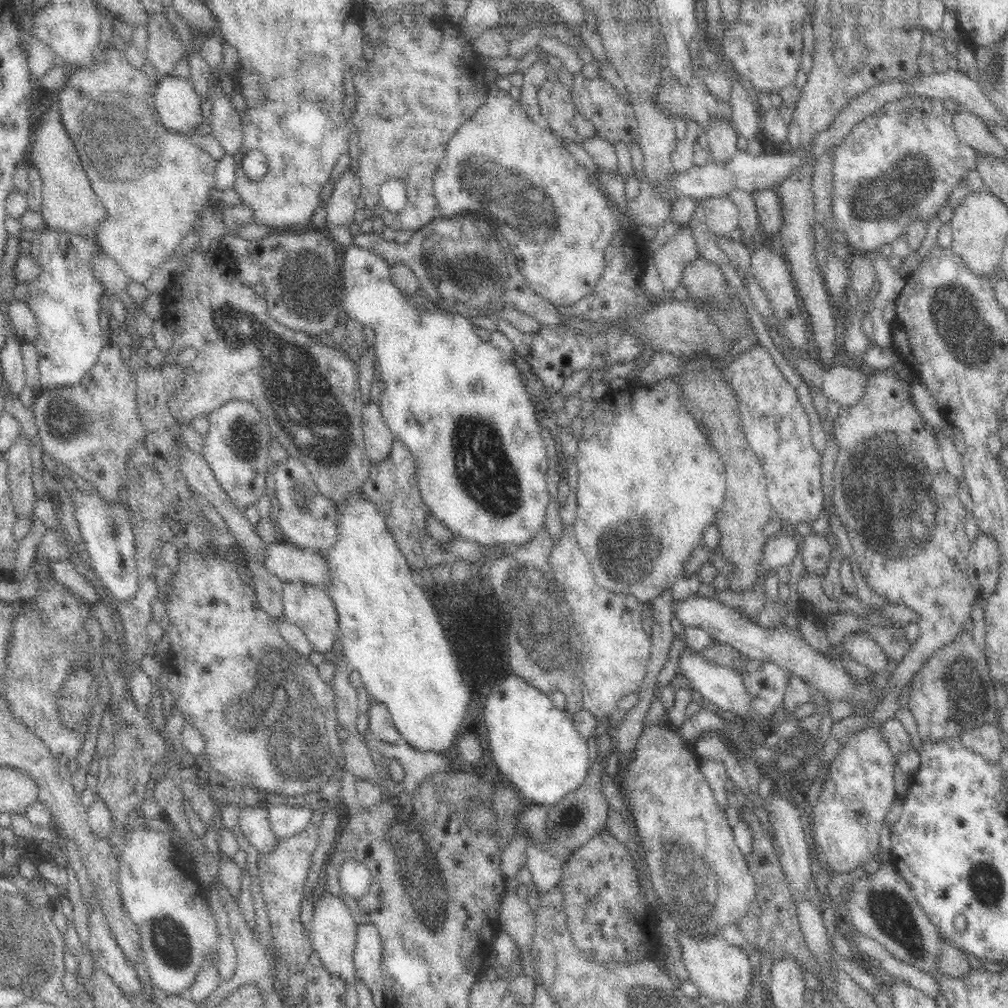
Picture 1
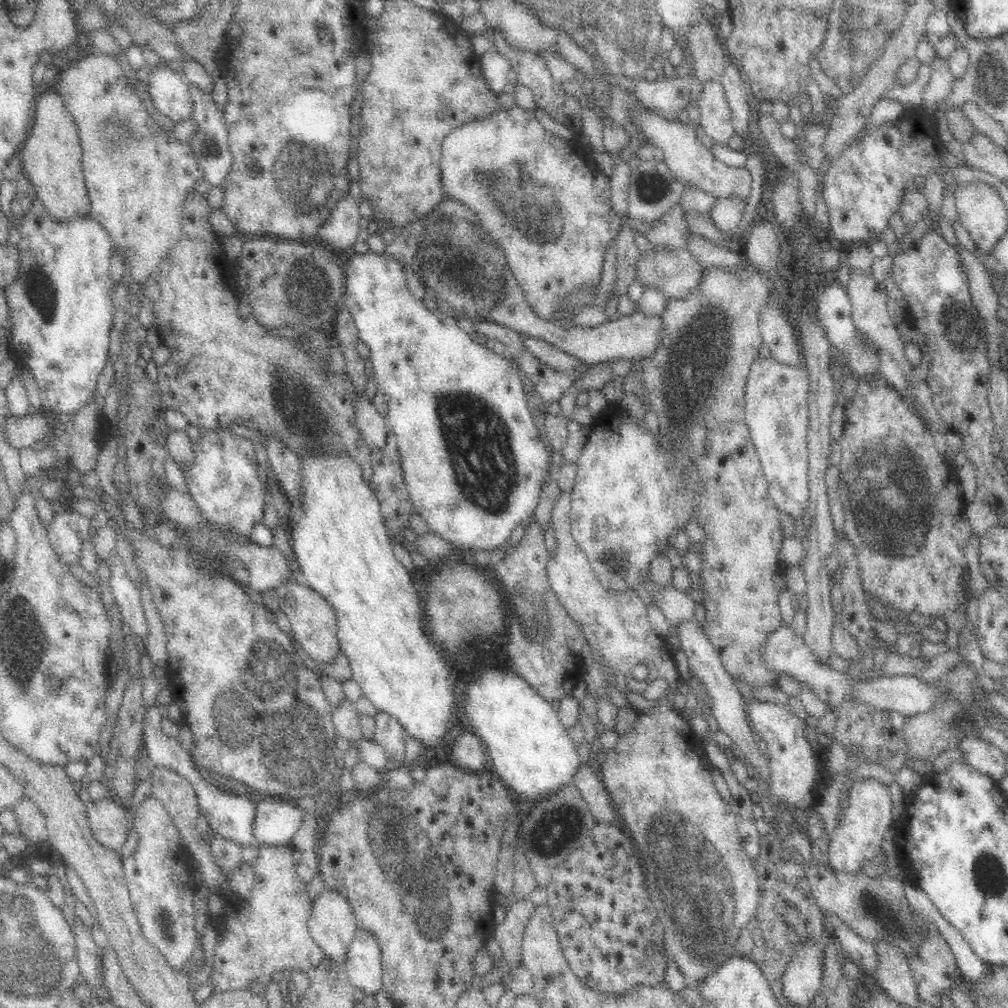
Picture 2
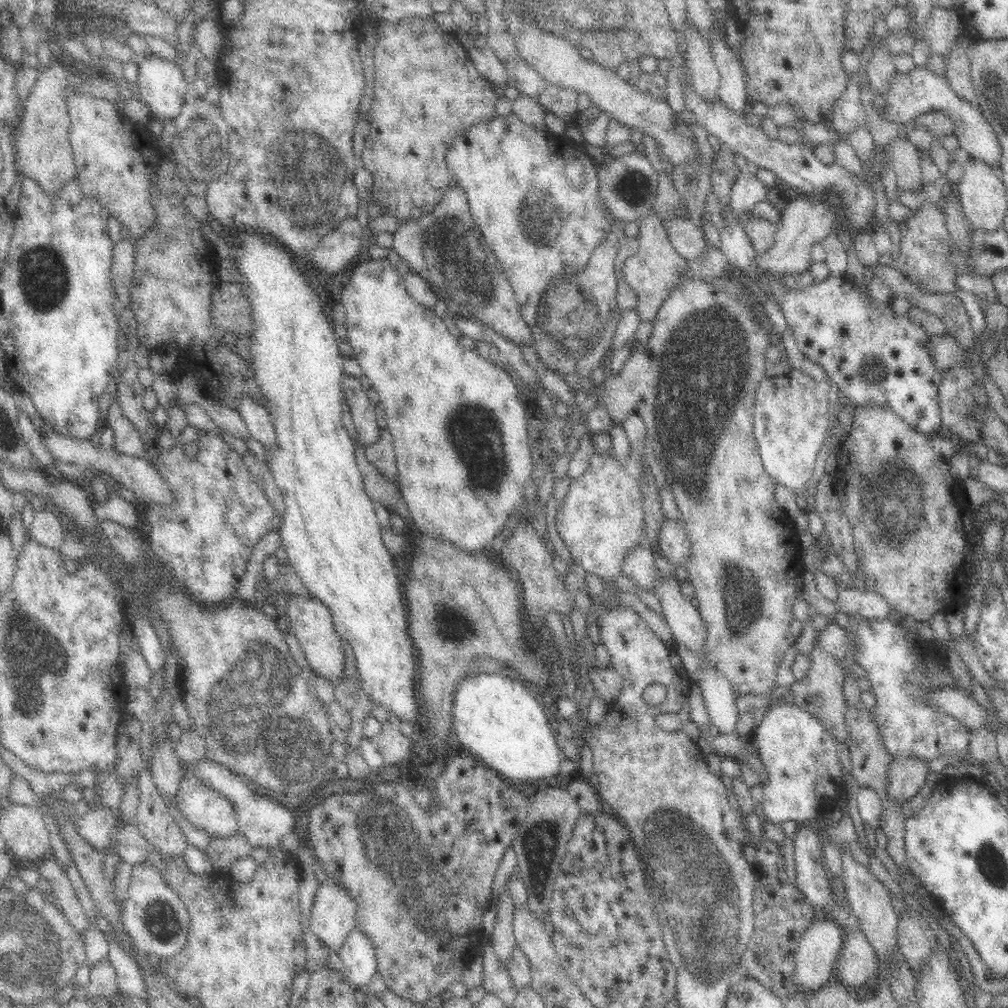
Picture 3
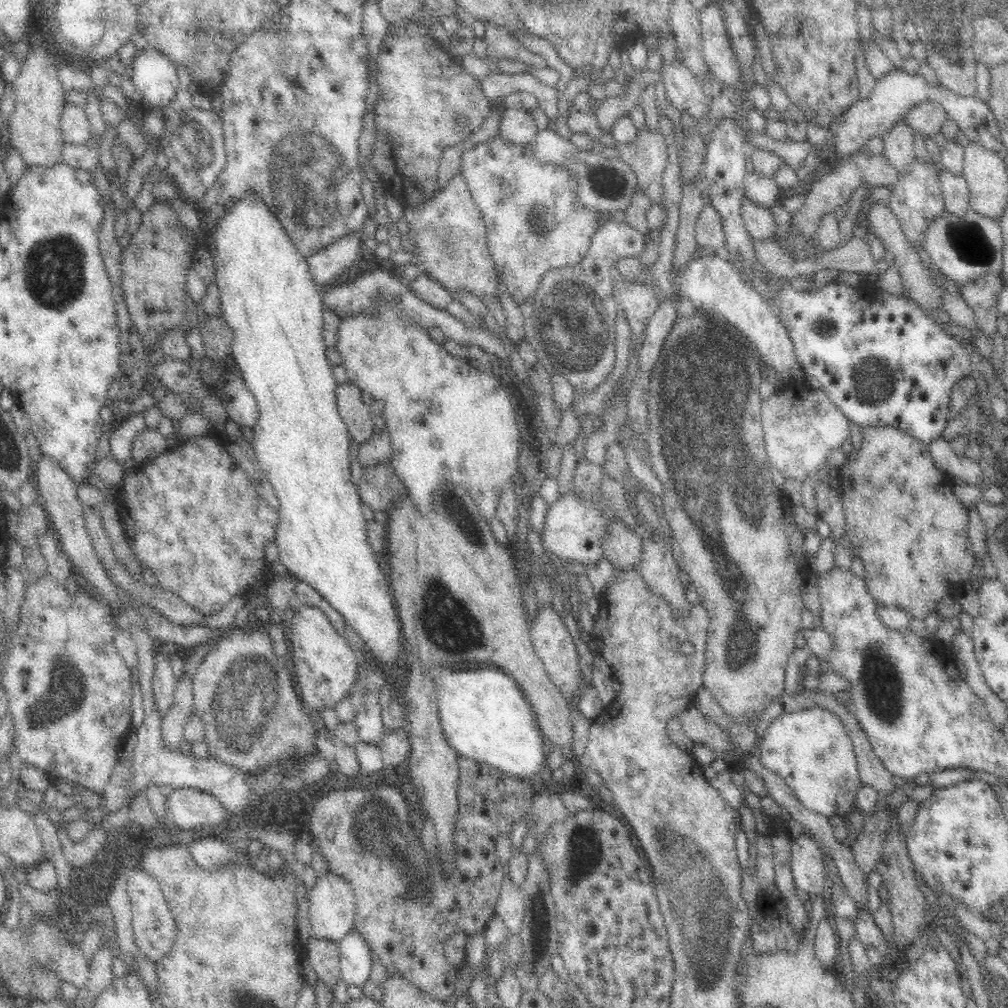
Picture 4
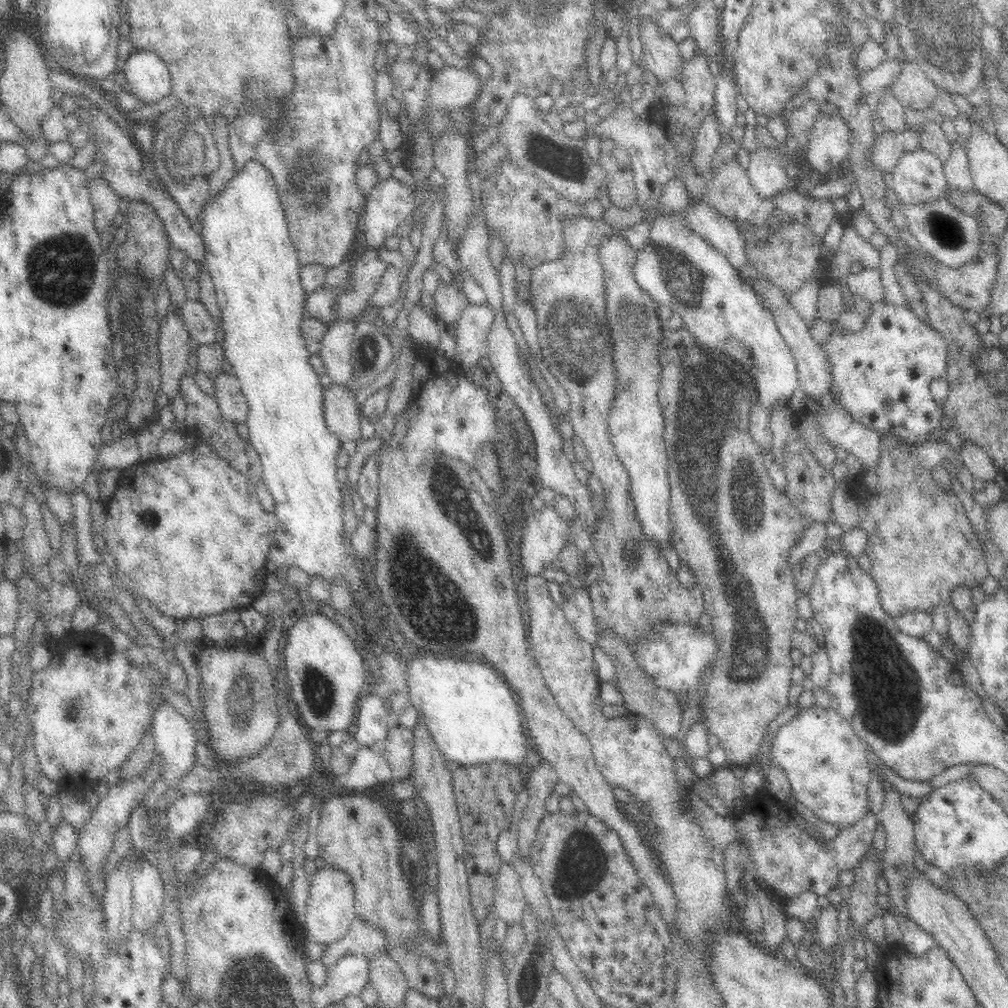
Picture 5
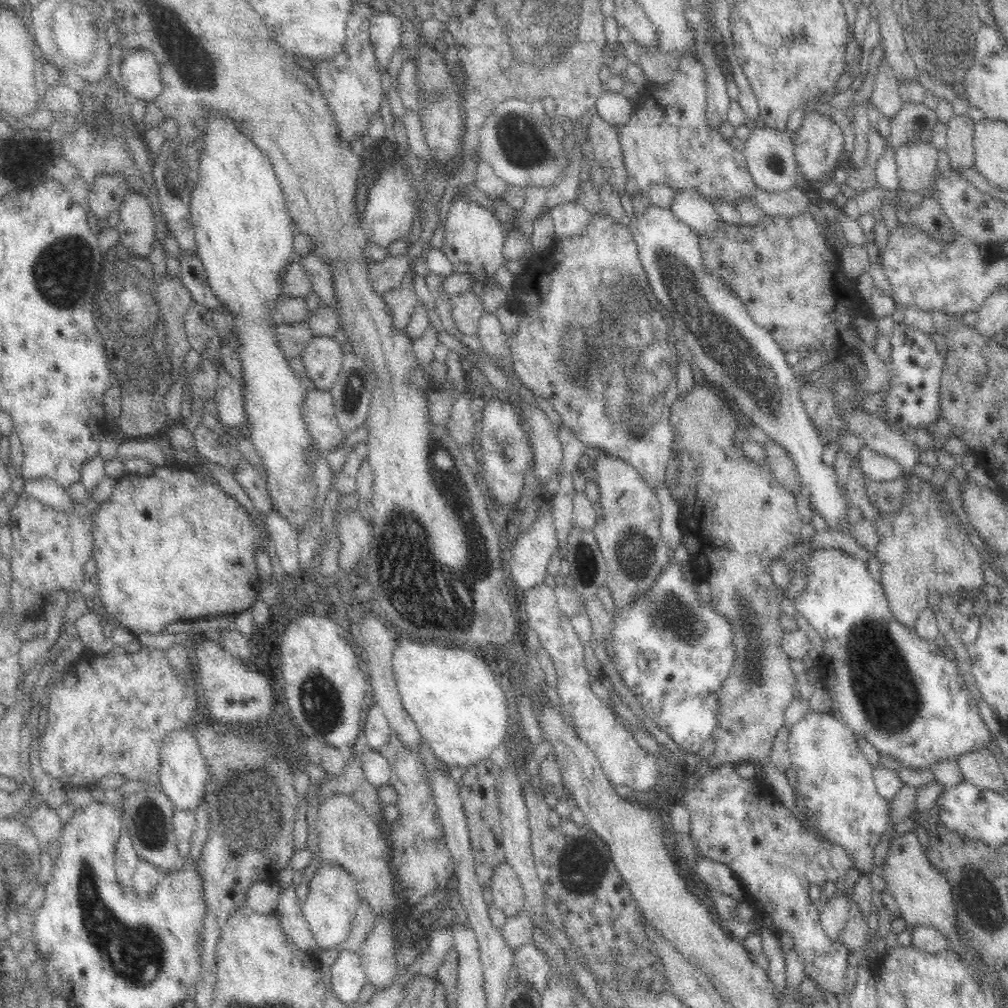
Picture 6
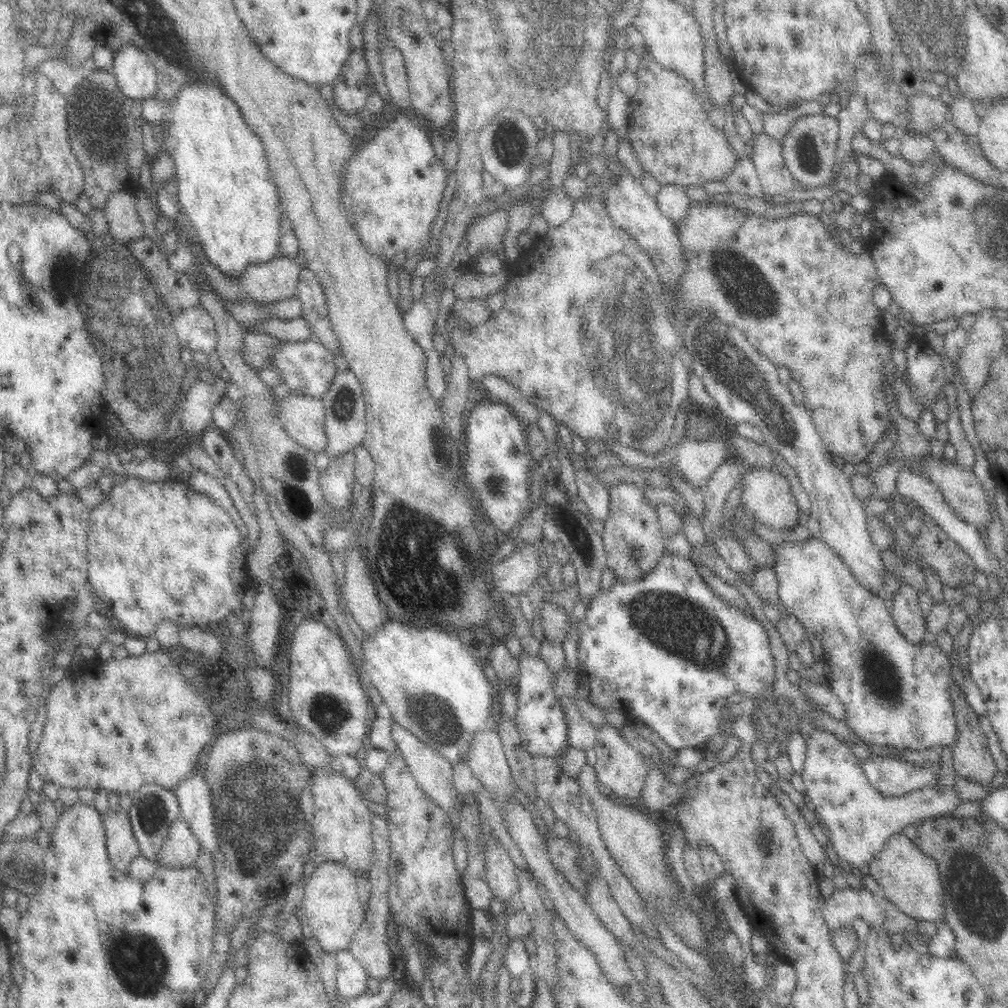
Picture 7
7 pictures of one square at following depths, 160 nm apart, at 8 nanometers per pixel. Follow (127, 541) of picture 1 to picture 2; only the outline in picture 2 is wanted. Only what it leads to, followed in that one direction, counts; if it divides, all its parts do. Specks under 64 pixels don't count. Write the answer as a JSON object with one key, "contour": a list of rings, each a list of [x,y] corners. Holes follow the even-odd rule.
{"contour":[[[117,554],[114,556],[114,566],[110,574],[110,587],[118,607],[122,610],[124,623],[130,627],[131,636],[140,639],[145,648],[149,630],[142,607],[141,590],[129,580]]]}

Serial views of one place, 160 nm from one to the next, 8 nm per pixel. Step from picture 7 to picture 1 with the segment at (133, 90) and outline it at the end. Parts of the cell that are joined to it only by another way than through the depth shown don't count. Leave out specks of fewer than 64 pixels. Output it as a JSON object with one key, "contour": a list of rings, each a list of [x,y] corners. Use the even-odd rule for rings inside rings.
{"contour":[[[165,75],[155,83],[155,108],[166,129],[184,134],[203,122],[202,99],[189,79]]]}

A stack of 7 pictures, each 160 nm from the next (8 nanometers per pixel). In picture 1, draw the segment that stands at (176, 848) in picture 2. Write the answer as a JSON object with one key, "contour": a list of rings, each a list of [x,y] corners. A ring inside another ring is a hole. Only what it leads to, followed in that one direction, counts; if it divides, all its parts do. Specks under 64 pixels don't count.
{"contour":[[[138,828],[132,831],[130,833],[130,836],[125,841],[125,846],[119,855],[119,883],[121,895],[123,898],[124,906],[129,912],[129,915],[134,921],[134,924],[136,924],[138,927],[140,933],[140,938],[143,944],[143,964],[145,965],[146,970],[149,972],[153,986],[162,988],[162,990],[164,990],[164,992],[167,992],[168,995],[185,994],[186,988],[192,984],[192,980],[196,978],[198,970],[202,968],[204,960],[208,960],[208,956],[212,954],[212,948],[216,948],[216,957],[219,955],[216,944],[218,940],[218,933],[216,932],[218,926],[215,923],[212,913],[210,913],[206,907],[208,906],[208,902],[206,901],[208,897],[198,894],[200,890],[198,890],[198,884],[194,884],[194,876],[192,876],[192,874],[186,874],[186,872],[182,872],[182,868],[180,868],[180,866],[182,866],[182,864],[180,864],[180,860],[178,860],[178,856],[176,856],[176,852],[174,852],[174,848],[172,848],[170,840],[166,838],[166,834],[162,831],[154,831],[151,829],[145,830],[144,828]]]}

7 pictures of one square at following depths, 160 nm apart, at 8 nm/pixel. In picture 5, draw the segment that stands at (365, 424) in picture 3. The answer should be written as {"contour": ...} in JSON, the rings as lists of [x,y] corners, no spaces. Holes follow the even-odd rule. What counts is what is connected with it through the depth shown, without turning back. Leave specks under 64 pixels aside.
{"contour":[[[330,385],[323,389],[322,392],[322,415],[328,431],[336,436],[336,439],[342,444],[349,440],[359,441],[360,438],[360,416],[356,402],[350,391],[344,385]]]}

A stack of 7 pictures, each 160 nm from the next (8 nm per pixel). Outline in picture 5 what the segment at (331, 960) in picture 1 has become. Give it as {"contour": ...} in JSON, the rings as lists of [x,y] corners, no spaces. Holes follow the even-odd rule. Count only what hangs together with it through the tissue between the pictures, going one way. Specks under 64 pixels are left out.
{"contour":[[[324,866],[310,878],[309,895],[306,902],[305,920],[302,924],[307,938],[328,946],[338,942],[350,928],[355,912],[355,888],[350,877],[338,869]]]}

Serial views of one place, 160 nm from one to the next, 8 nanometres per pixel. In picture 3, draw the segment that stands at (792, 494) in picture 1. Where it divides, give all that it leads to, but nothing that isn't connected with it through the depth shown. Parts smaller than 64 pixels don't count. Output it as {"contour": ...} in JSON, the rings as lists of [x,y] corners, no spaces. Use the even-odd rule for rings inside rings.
{"contour":[[[791,370],[789,373],[762,379],[756,393],[753,429],[758,440],[763,468],[775,483],[788,486],[795,495],[807,489],[807,484],[814,474],[818,453],[825,445],[825,440],[832,436],[832,414],[828,403],[828,392],[830,392],[828,378],[816,381]]]}

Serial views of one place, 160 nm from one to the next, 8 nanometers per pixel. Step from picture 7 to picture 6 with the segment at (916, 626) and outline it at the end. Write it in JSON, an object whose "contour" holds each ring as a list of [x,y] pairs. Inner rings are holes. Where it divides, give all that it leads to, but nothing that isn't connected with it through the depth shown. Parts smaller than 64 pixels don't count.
{"contour":[[[911,474],[906,476],[906,492],[903,494],[903,503],[900,512],[896,516],[882,515],[876,522],[876,531],[880,537],[880,544],[875,557],[882,567],[881,586],[884,588],[886,599],[891,610],[891,615],[896,624],[904,625],[907,629],[915,630],[918,617],[928,607],[928,592],[936,590],[944,598],[952,598],[955,592],[977,592],[984,582],[983,560],[980,560],[973,544],[966,538],[965,532],[961,532],[961,526],[957,520],[947,518],[941,514],[936,501],[930,495],[928,483],[920,478],[913,478]]]}

